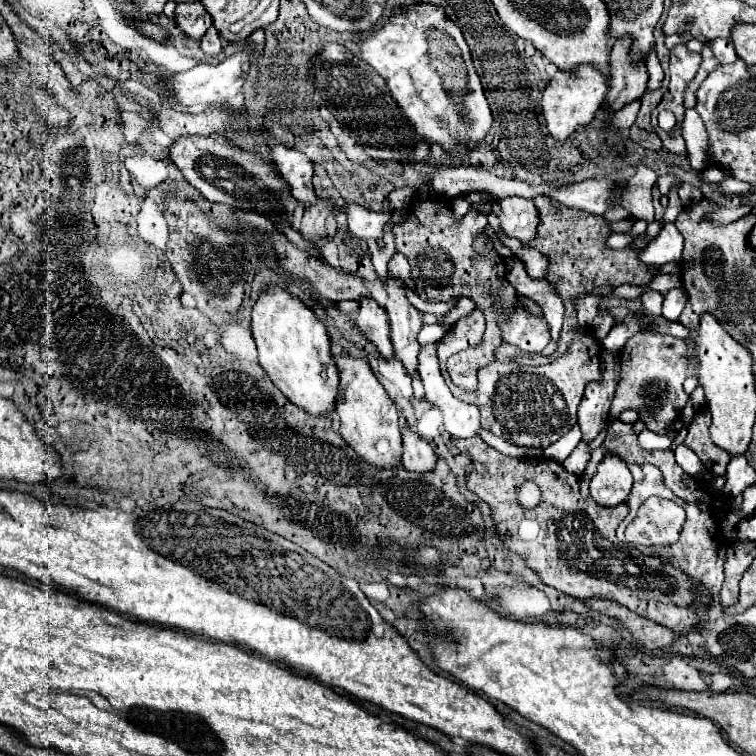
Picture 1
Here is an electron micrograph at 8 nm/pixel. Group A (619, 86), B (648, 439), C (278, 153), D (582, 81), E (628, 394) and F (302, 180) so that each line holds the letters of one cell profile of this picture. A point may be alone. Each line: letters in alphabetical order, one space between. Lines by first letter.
A
B
C F
D
E

